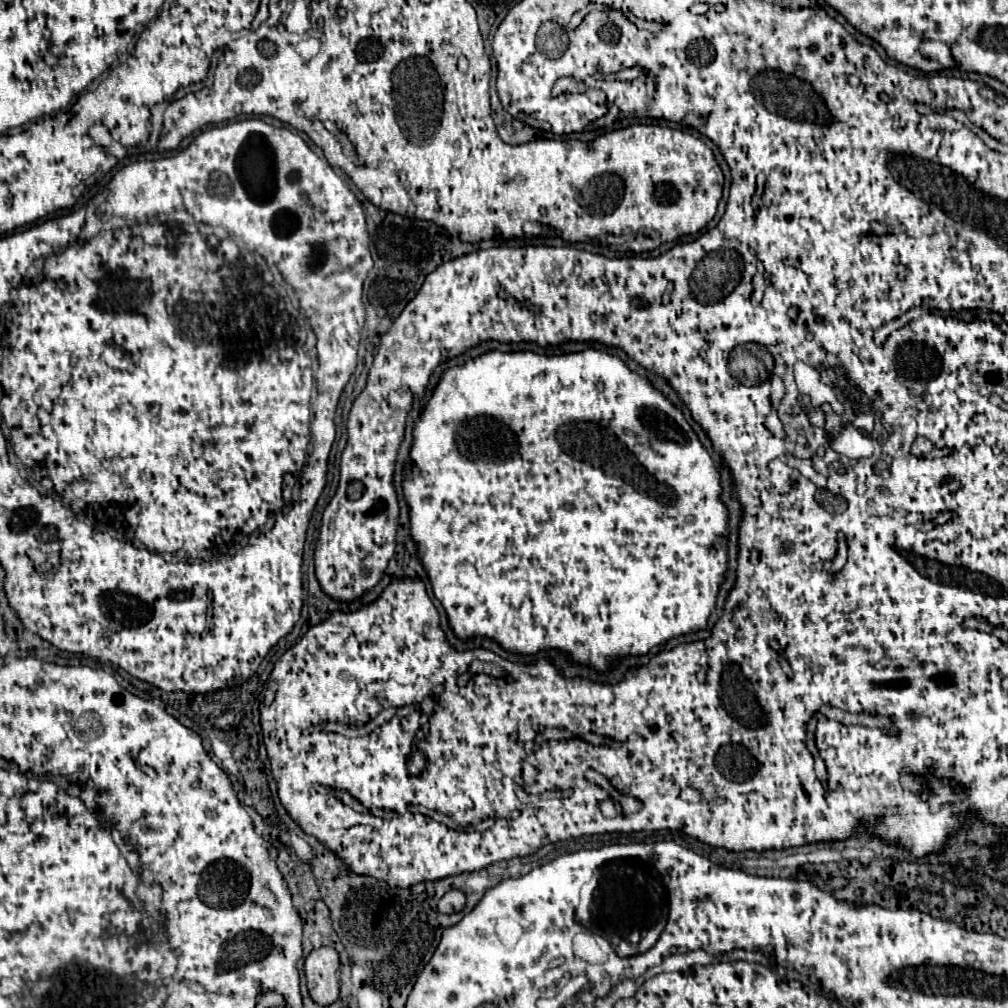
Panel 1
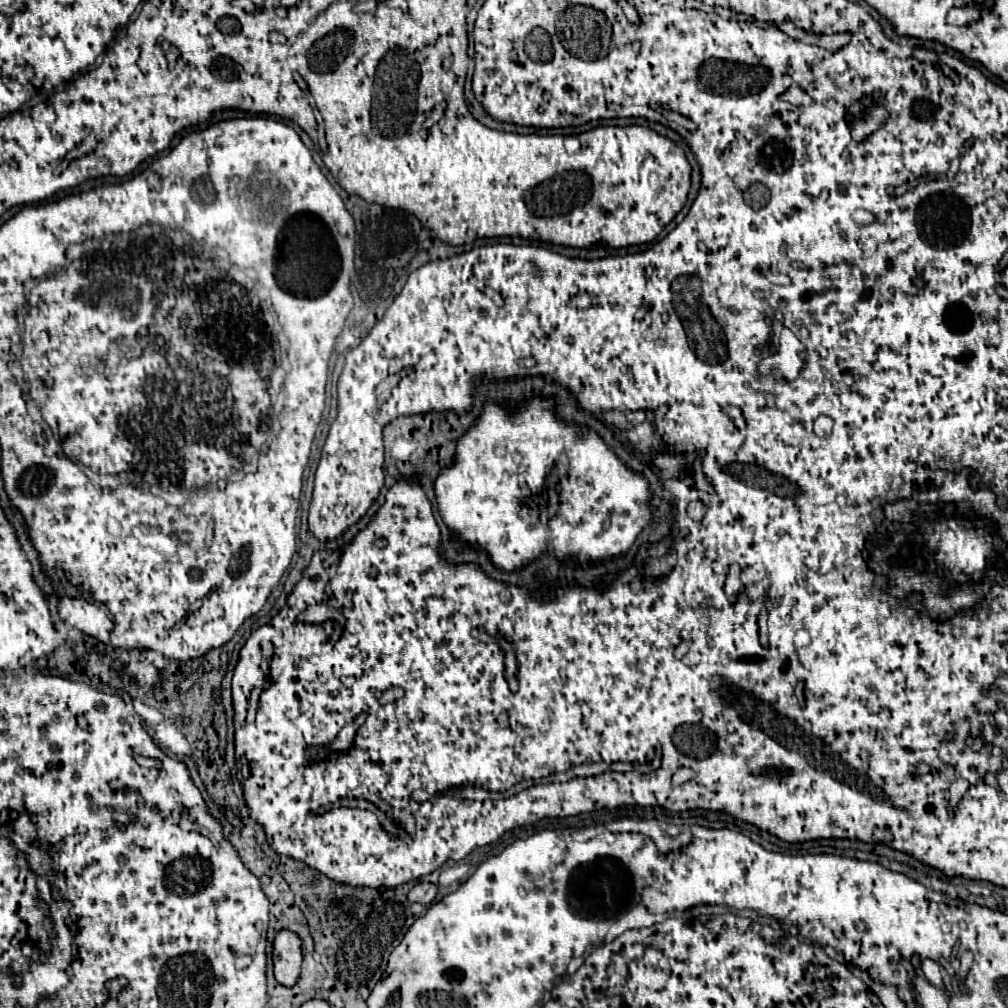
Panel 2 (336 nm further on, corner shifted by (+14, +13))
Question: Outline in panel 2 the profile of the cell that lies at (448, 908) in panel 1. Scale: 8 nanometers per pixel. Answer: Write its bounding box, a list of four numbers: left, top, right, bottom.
[407,883,437,905]

